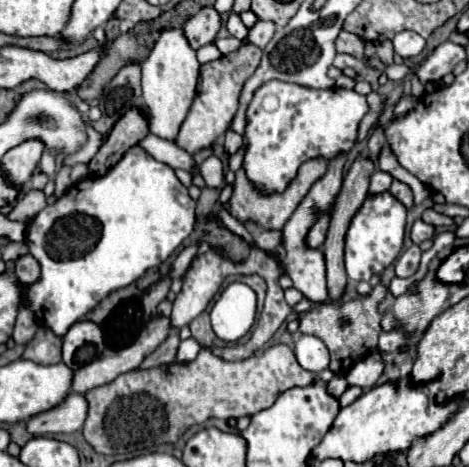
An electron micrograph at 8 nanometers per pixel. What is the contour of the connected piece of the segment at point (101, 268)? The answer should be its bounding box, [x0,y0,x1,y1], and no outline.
[25,146,195,336]

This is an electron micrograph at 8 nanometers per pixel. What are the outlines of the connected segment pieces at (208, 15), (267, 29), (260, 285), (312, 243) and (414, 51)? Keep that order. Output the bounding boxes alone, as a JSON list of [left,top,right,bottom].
[[183,6,221,50],[247,20,277,48],[233,274,267,310],[305,214,329,248],[393,32,425,58]]

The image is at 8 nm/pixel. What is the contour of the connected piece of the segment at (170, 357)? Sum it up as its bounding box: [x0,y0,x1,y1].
[141,332,181,368]

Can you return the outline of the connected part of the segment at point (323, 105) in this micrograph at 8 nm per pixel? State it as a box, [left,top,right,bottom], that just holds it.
[243,80,369,190]

